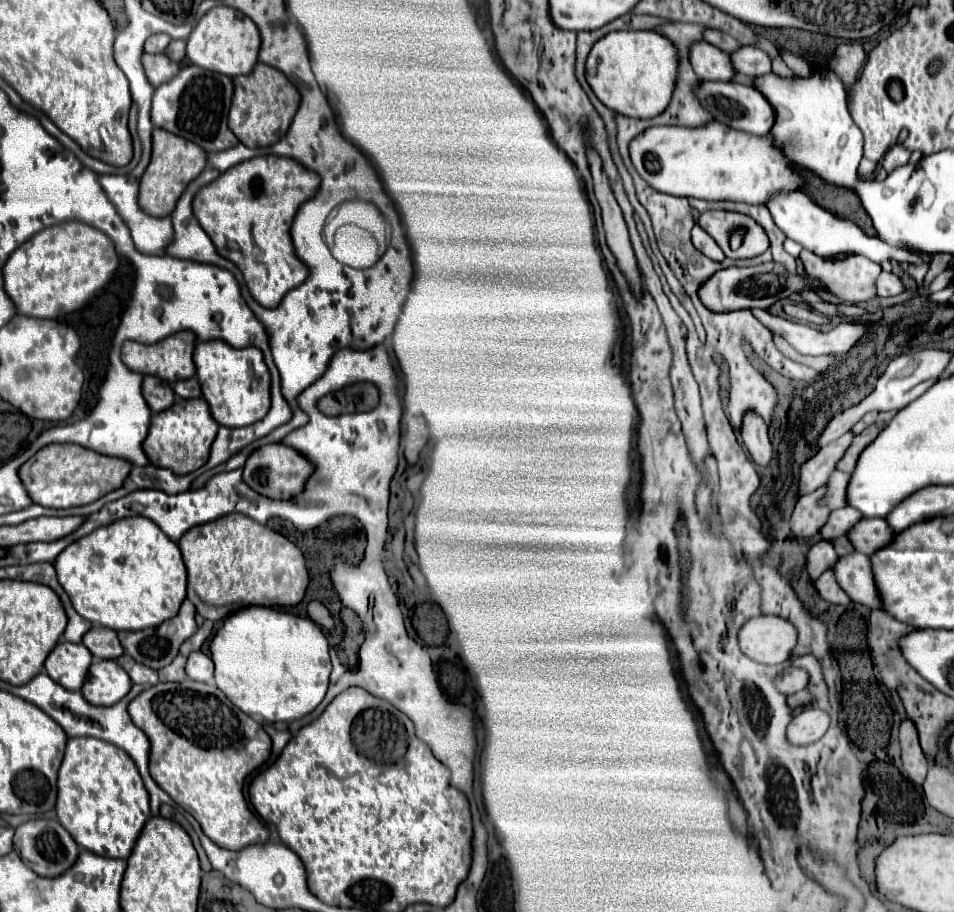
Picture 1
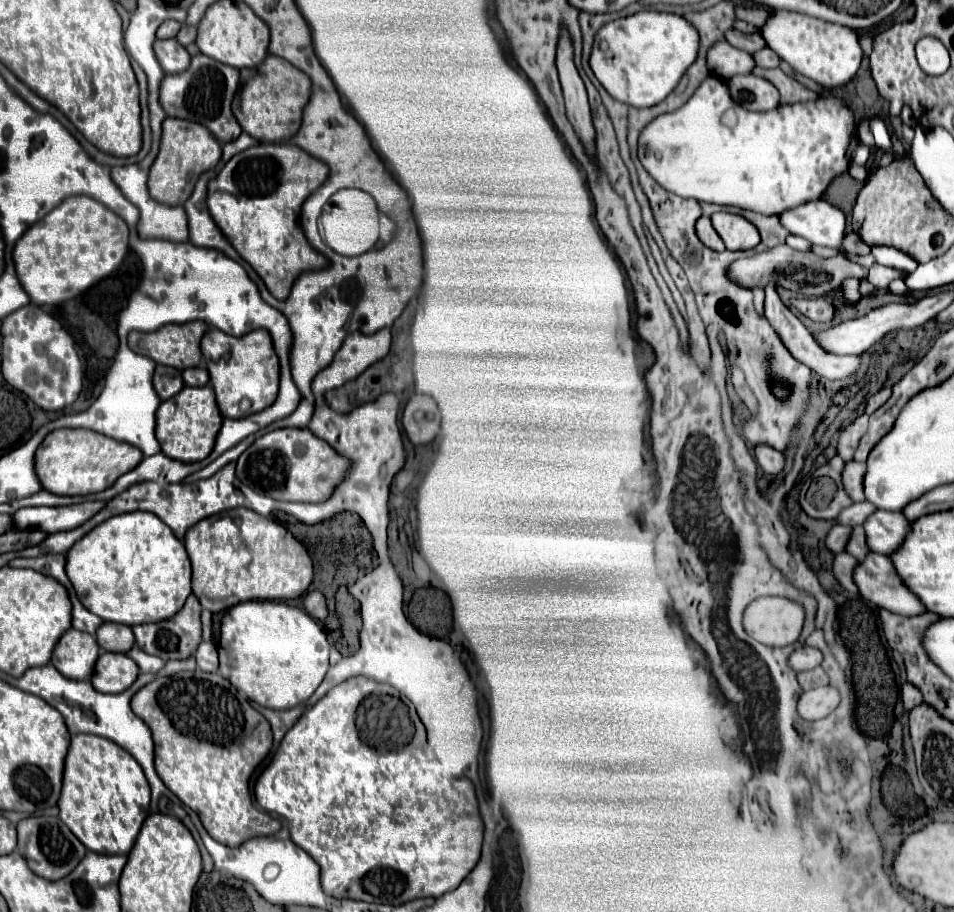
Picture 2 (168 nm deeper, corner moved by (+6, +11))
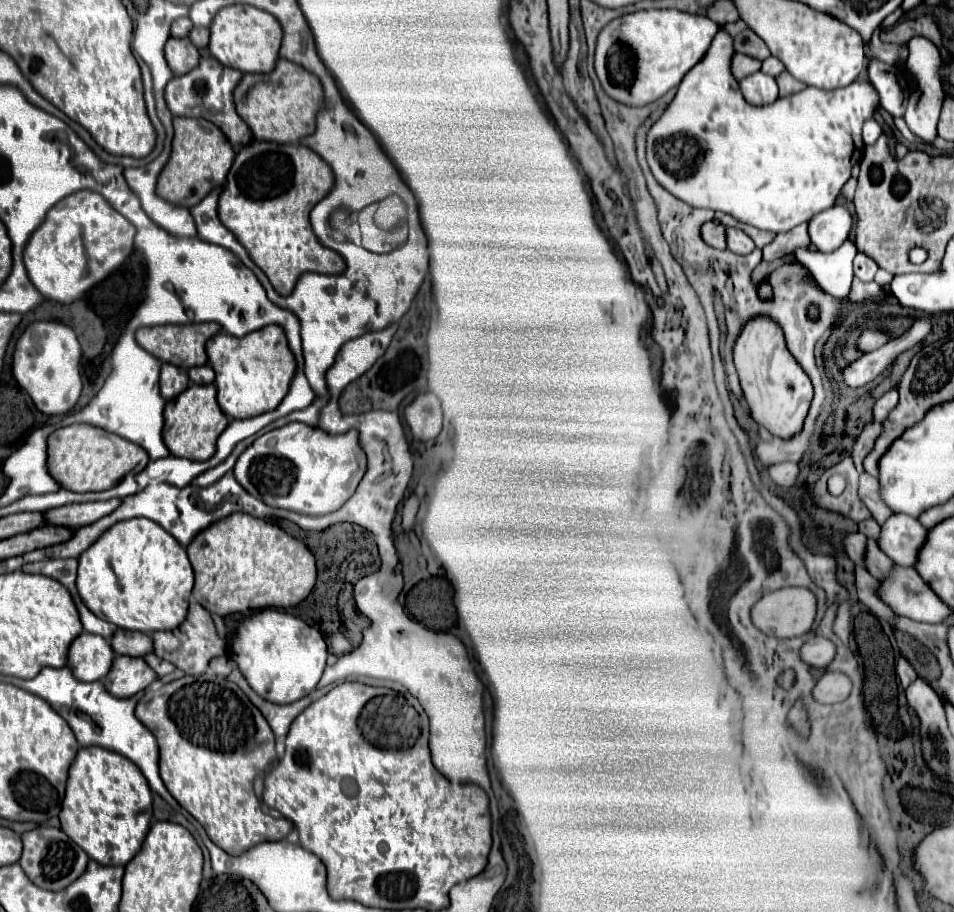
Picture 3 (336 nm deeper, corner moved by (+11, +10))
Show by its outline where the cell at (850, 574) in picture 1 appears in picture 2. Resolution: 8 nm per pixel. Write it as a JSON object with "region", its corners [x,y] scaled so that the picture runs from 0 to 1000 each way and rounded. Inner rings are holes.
{"region":[[[910,606],[906,615],[899,617],[899,624],[895,624],[895,639],[906,657],[935,672],[954,677],[971,670],[966,661],[948,644],[933,617],[933,611],[929,609]]]}

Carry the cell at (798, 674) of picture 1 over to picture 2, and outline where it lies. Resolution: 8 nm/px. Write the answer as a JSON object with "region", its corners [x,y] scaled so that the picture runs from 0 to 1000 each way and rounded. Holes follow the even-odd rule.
{"region":[[[836,709],[828,720],[826,720],[826,729],[830,734],[834,734],[834,738],[845,736],[845,734],[853,734],[857,731],[862,725],[862,716],[853,709]]]}

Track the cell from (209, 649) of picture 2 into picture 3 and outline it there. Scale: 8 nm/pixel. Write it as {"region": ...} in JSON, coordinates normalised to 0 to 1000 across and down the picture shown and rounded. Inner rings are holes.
{"region":[[[230,719],[230,721],[223,721],[223,724],[221,724],[221,735],[223,735],[223,737],[227,737],[227,739],[238,741],[238,739],[242,739],[242,735],[244,735],[244,732],[246,732],[246,726],[244,726],[242,721]]]}

